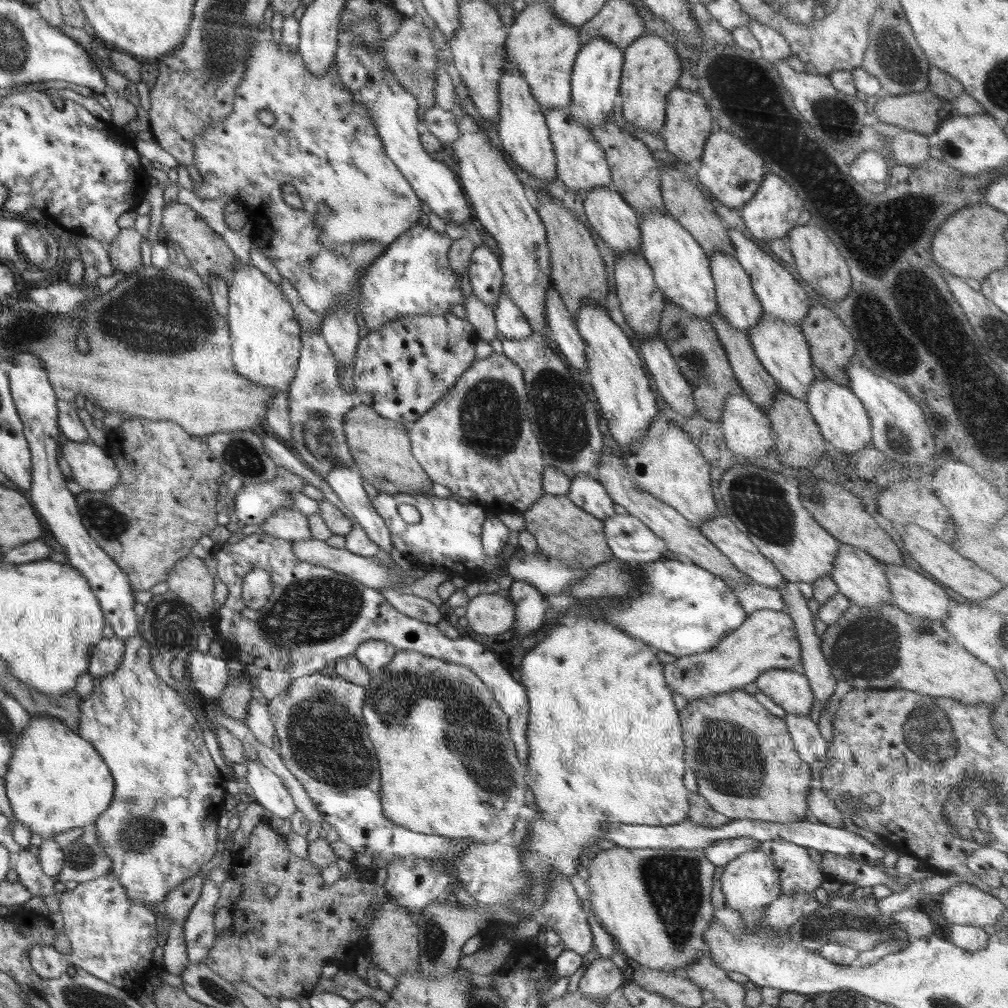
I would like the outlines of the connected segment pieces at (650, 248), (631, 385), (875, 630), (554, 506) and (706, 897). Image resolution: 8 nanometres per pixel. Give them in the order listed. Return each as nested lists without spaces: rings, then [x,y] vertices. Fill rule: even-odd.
[[[650,213],[637,217],[641,230],[640,253],[652,267],[656,286],[664,294],[665,300],[702,319],[716,313],[717,300],[710,258],[704,254],[696,239],[670,214]]]
[[[588,300],[576,314],[576,324],[585,342],[584,354],[593,390],[608,422],[608,430],[622,450],[643,438],[658,412],[648,376],[642,367],[643,360],[630,344],[630,339],[610,318],[604,305],[597,306]]]
[[[851,603],[849,608],[847,608],[847,611],[840,615],[838,623],[827,626],[827,629],[820,640],[824,658],[826,659],[828,666],[832,669],[836,680],[848,682],[848,684],[851,684],[854,689],[907,689],[922,695],[953,699],[971,706],[984,705],[984,703],[995,706],[995,704],[1000,704],[1000,702],[1005,699],[1002,687],[1000,687],[1000,683],[998,683],[998,679],[996,679],[996,675],[994,675],[994,669],[991,666],[988,666],[985,662],[982,662],[979,658],[976,658],[976,656],[971,652],[968,652],[958,641],[952,638],[940,621],[926,618],[920,619],[918,616],[904,612],[894,604],[885,604],[884,606],[875,606],[875,608],[870,608],[869,606],[858,606],[857,604]]]
[[[544,494],[522,515],[526,529],[536,537],[537,551],[548,557],[550,562],[558,562],[572,569],[590,570],[613,556],[606,542],[603,521],[576,506],[567,496]]]
[[[616,845],[614,848],[604,849],[596,853],[589,862],[589,872],[585,883],[589,886],[591,909],[595,913],[597,920],[603,924],[606,932],[614,938],[614,943],[620,946],[621,952],[625,958],[632,964],[642,967],[648,967],[654,970],[663,970],[667,973],[677,974],[686,965],[693,963],[698,957],[710,957],[708,945],[704,942],[703,932],[710,926],[710,923],[716,921],[714,916],[714,907],[711,903],[710,893],[712,890],[712,879],[715,877],[714,870],[716,865],[705,858],[705,848],[690,849],[655,849],[655,848],[626,848]]]

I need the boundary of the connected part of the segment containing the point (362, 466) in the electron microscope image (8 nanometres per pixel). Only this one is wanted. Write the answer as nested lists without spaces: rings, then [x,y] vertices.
[[[360,404],[349,410],[343,422],[343,429],[356,469],[366,482],[376,488],[378,493],[431,494],[434,482],[428,478],[424,469],[414,458],[405,423],[386,419],[371,406]]]

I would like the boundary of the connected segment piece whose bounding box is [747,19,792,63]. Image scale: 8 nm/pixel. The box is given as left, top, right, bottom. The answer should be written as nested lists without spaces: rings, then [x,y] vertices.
[[[751,19],[747,24],[752,36],[759,42],[758,52],[771,63],[774,61],[787,62],[792,54],[790,45],[776,29],[770,28],[760,21]]]

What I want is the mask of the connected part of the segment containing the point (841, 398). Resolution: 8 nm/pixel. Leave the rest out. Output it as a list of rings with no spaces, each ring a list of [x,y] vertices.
[[[819,371],[810,386],[805,402],[825,440],[840,452],[858,452],[866,448],[872,442],[871,422],[862,401],[847,385],[836,384]]]

